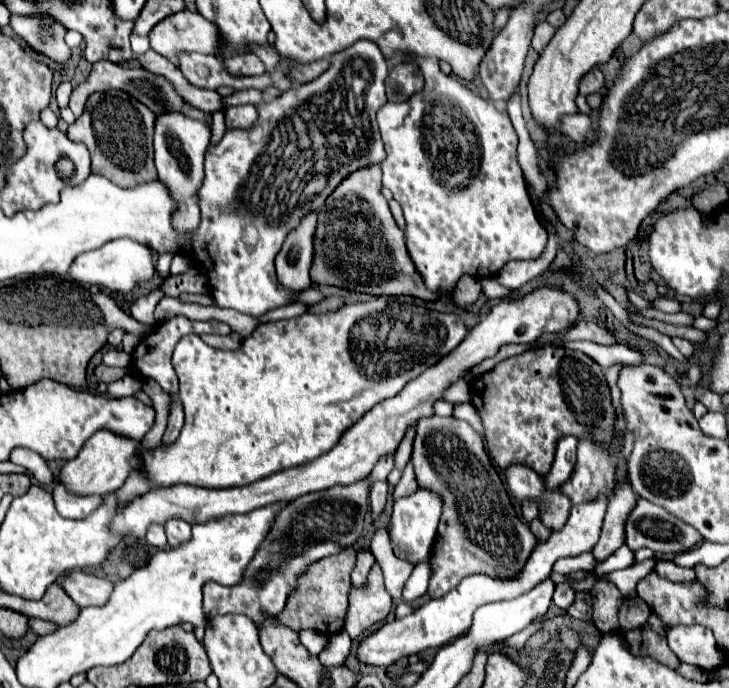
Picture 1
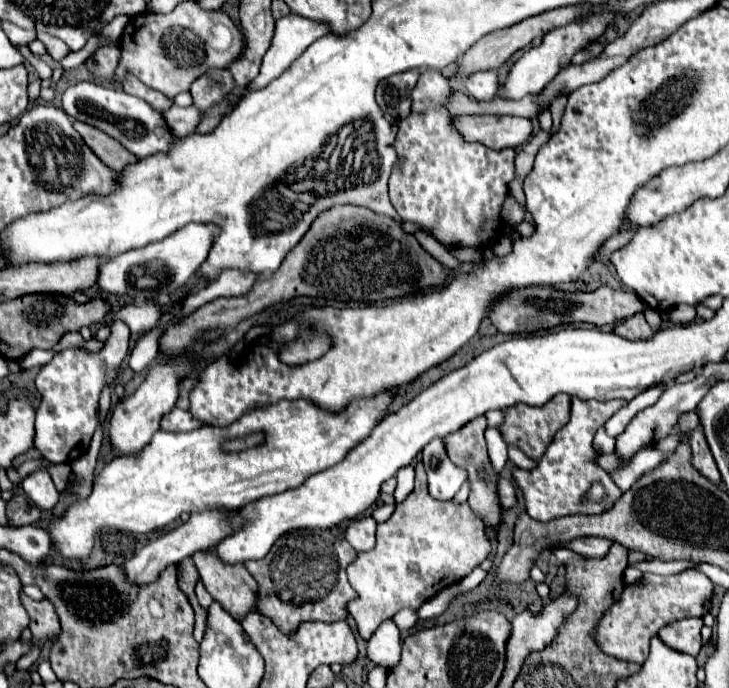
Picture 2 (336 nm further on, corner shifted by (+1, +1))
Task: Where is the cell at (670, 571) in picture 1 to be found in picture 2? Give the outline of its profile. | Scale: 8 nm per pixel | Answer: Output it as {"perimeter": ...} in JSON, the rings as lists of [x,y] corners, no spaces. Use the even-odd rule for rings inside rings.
{"perimeter":[[[689,569],[669,577],[645,573],[643,581],[633,587],[625,587],[613,607],[603,613],[595,627],[595,643],[603,653],[611,657],[643,665],[649,655],[651,637],[655,637],[657,631],[671,621],[703,617],[707,613],[705,601],[713,601],[713,583],[701,571]]]}

